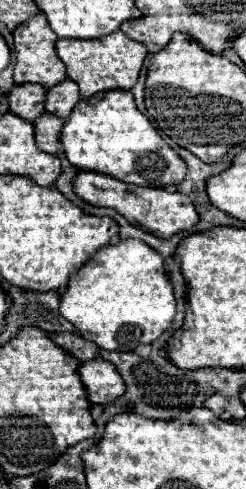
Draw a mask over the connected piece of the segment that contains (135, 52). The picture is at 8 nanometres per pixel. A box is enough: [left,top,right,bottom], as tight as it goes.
[56,30,148,98]

